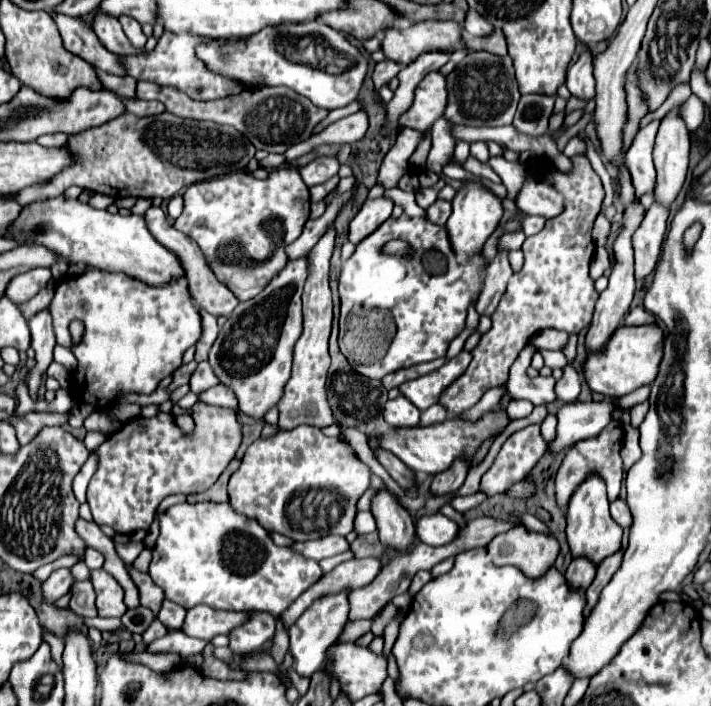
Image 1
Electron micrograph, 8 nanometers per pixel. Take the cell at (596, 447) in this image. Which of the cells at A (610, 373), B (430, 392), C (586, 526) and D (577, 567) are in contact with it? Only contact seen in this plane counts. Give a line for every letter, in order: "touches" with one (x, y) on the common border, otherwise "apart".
A: apart
B: apart
C: touches (582, 483)
D: apart

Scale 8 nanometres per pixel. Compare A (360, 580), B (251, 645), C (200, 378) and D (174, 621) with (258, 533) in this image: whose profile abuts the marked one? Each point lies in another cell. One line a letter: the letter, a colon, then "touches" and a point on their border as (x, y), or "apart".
A: touches (299, 596)
B: touches (268, 613)
C: apart
D: touches (176, 603)

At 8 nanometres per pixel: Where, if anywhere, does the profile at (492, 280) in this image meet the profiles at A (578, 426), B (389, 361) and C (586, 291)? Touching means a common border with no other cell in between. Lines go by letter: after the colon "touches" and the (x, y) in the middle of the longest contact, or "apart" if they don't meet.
A: apart
B: touches (482, 282)
C: touches (502, 294)

